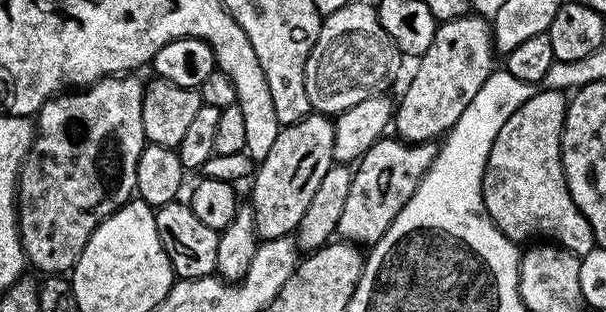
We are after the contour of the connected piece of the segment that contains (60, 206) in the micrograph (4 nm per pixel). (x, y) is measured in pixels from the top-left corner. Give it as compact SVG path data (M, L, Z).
M110 76L101 78L91 86L78 89L76 92L62 92L56 98L48 98L35 115L35 133L33 143L25 159L21 162L21 172L17 175L17 231L21 237L21 247L25 249L25 257L30 267L42 270L42 275L64 275L72 271L73 265L79 260L91 232L107 216L114 214L120 206L127 204L134 197L135 168L139 164L139 156L147 145L143 132L143 96L146 83L140 82L137 76Z

